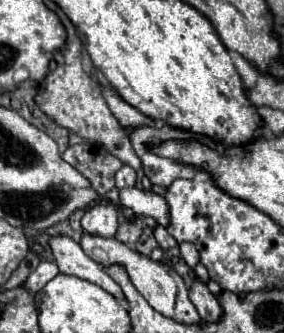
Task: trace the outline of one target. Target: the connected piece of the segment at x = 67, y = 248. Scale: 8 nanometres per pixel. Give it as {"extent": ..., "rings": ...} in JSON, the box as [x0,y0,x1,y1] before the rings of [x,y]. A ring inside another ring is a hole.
{"extent":[48,236,124,298],"rings":[[[52,236],[48,240],[48,248],[62,274],[70,274],[94,282],[102,286],[106,292],[110,292],[114,298],[124,298],[120,286],[104,272],[100,264],[96,264],[90,256],[86,256],[80,244],[74,242],[70,236]]]}

